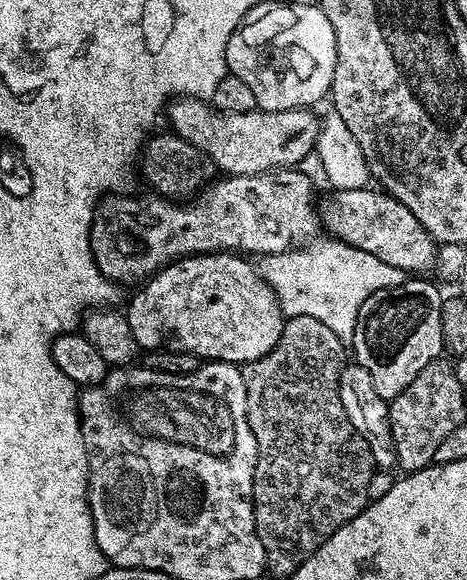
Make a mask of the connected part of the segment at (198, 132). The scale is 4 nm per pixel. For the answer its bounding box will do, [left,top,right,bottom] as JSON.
[168,96,319,176]

